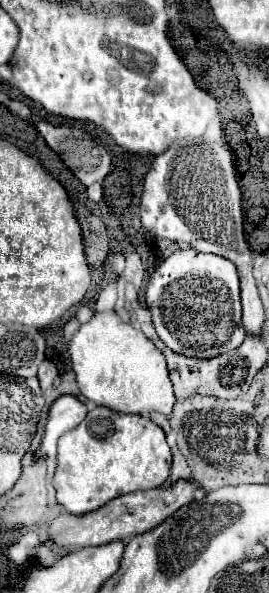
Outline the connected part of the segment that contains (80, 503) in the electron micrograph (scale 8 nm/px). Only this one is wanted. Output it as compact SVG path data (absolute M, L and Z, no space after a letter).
M93 408L77 428L59 438L53 488L57 502L69 514L81 516L117 496L163 486L171 474L171 462L173 456L165 432L153 420L139 414L119 414L109 408Z

